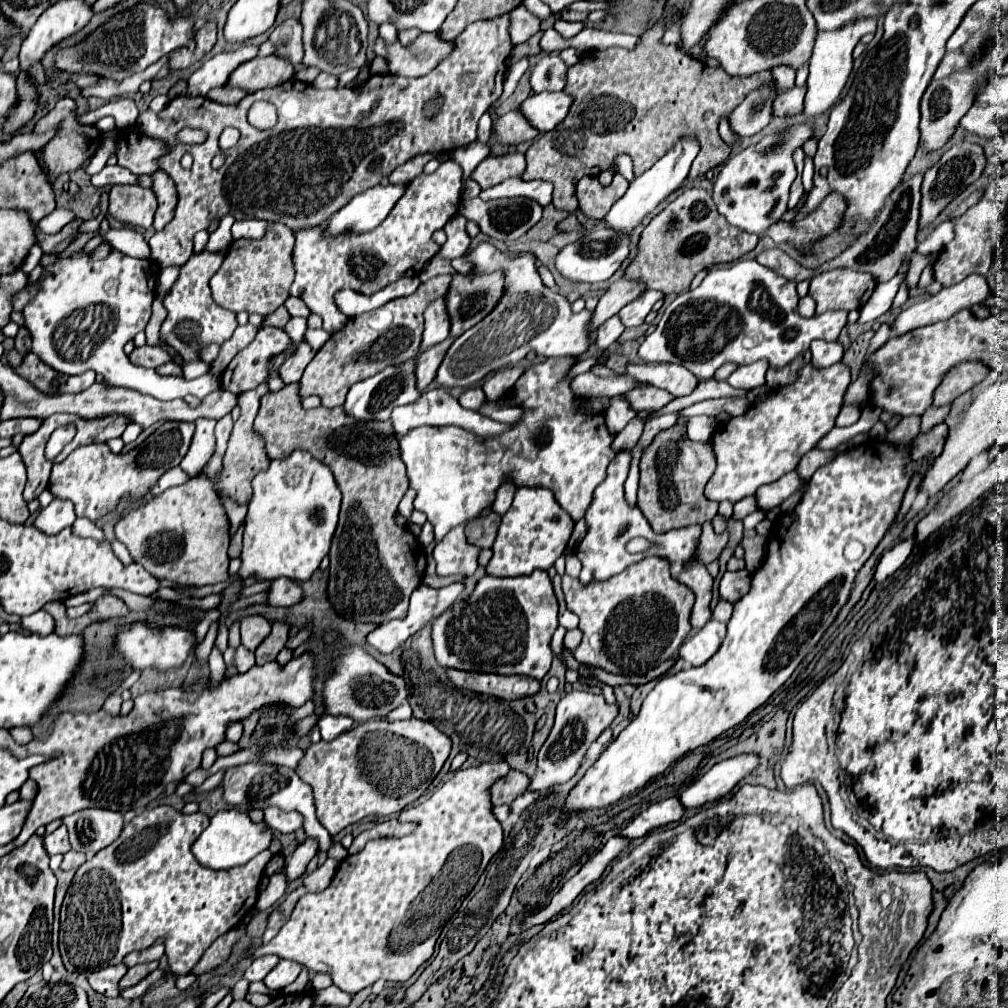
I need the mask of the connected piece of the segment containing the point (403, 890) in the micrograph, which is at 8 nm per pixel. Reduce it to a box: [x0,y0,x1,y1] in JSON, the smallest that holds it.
[247,762,509,994]

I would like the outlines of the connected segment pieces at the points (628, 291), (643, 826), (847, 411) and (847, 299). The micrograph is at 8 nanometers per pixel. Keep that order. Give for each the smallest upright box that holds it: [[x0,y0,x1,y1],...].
[[589,278,643,330],[619,798,685,838],[835,406,860,426],[809,268,875,314]]

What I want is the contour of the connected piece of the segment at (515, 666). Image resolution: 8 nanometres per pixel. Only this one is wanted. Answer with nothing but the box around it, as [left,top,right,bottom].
[433,570,557,680]

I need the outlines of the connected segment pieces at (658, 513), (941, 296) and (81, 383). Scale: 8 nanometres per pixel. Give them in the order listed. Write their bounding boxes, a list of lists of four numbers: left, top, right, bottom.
[[639,416,719,532],[893,274,993,336],[13,354,95,394]]

